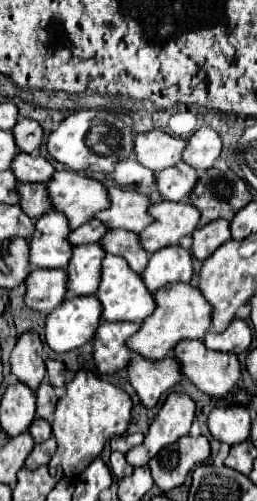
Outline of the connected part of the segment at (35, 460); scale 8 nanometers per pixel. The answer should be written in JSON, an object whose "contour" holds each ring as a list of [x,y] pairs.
{"contour":[[[55,437],[47,439],[45,443],[35,445],[33,451],[29,453],[27,461],[25,461],[25,467],[29,467],[29,469],[37,469],[39,465],[47,465],[47,463],[51,461],[51,457],[55,455],[55,451],[57,451],[57,441],[55,441]]]}

